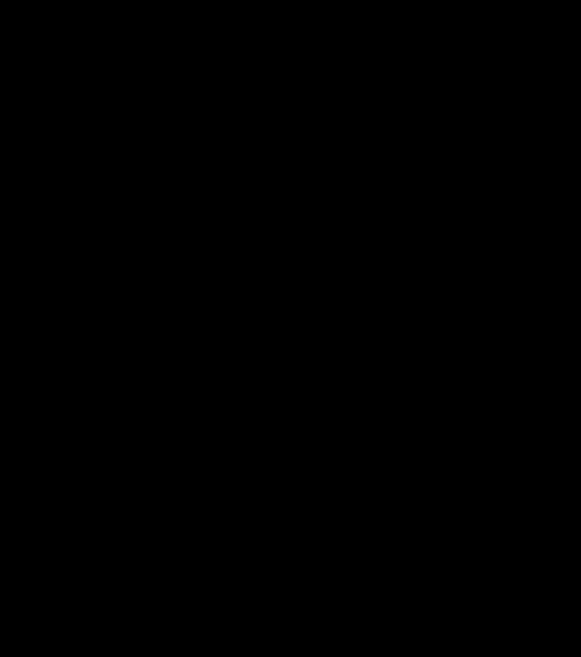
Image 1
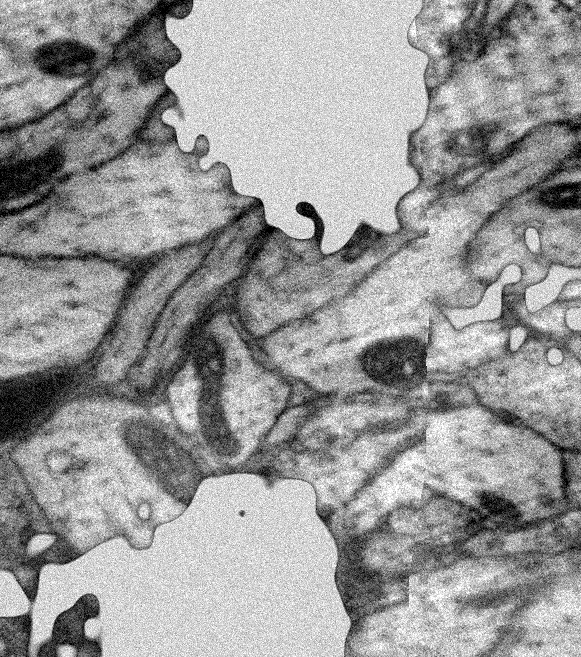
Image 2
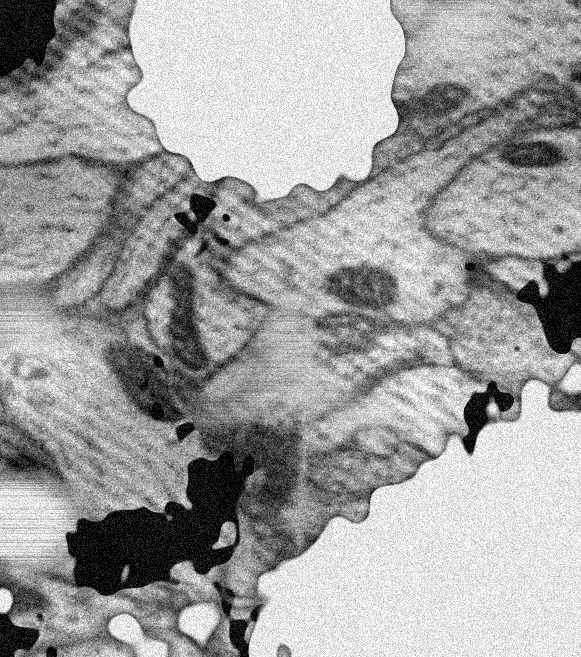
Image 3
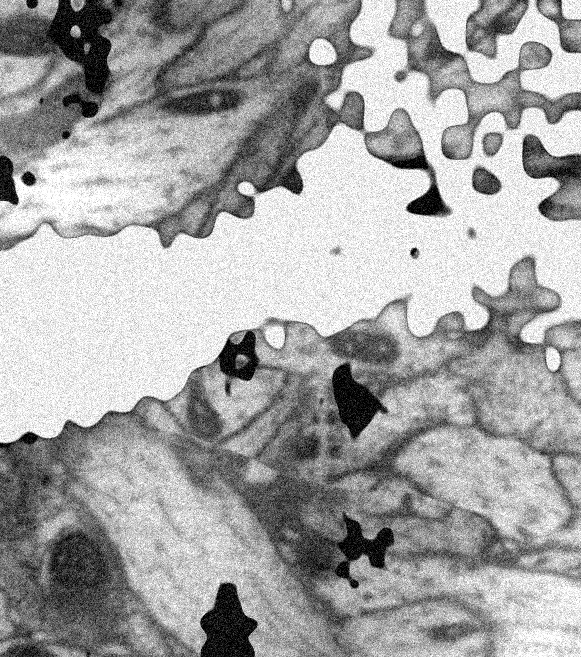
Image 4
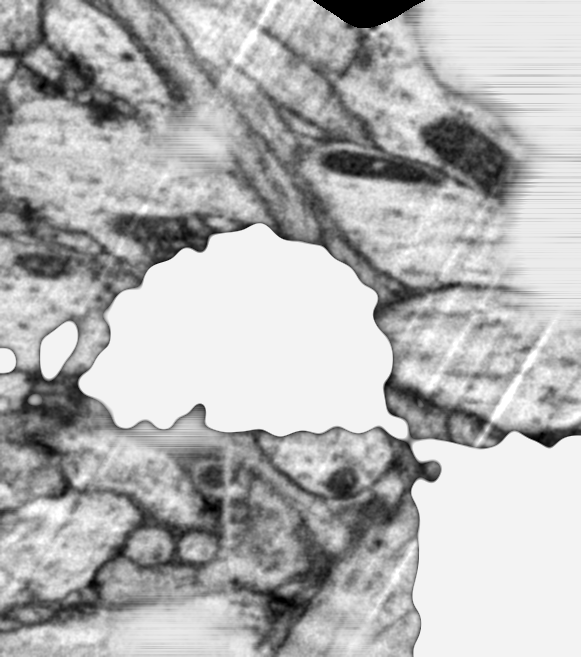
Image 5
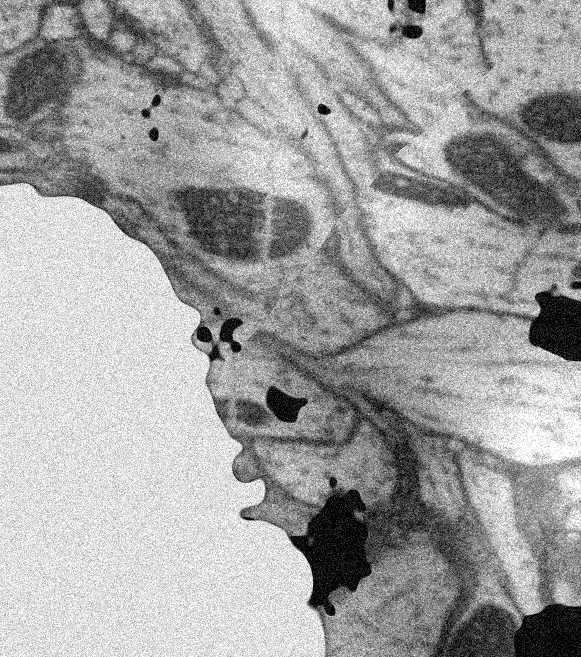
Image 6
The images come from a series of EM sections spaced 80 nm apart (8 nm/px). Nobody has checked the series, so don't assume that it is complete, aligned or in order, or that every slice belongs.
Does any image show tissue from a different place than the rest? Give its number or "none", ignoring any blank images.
none

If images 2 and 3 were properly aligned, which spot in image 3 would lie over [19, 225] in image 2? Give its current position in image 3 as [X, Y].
[0, 129]

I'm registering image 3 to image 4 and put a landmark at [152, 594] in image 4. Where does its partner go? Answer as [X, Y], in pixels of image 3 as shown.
[96, 513]

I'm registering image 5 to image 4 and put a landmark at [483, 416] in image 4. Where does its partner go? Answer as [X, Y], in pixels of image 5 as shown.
[66, 476]

